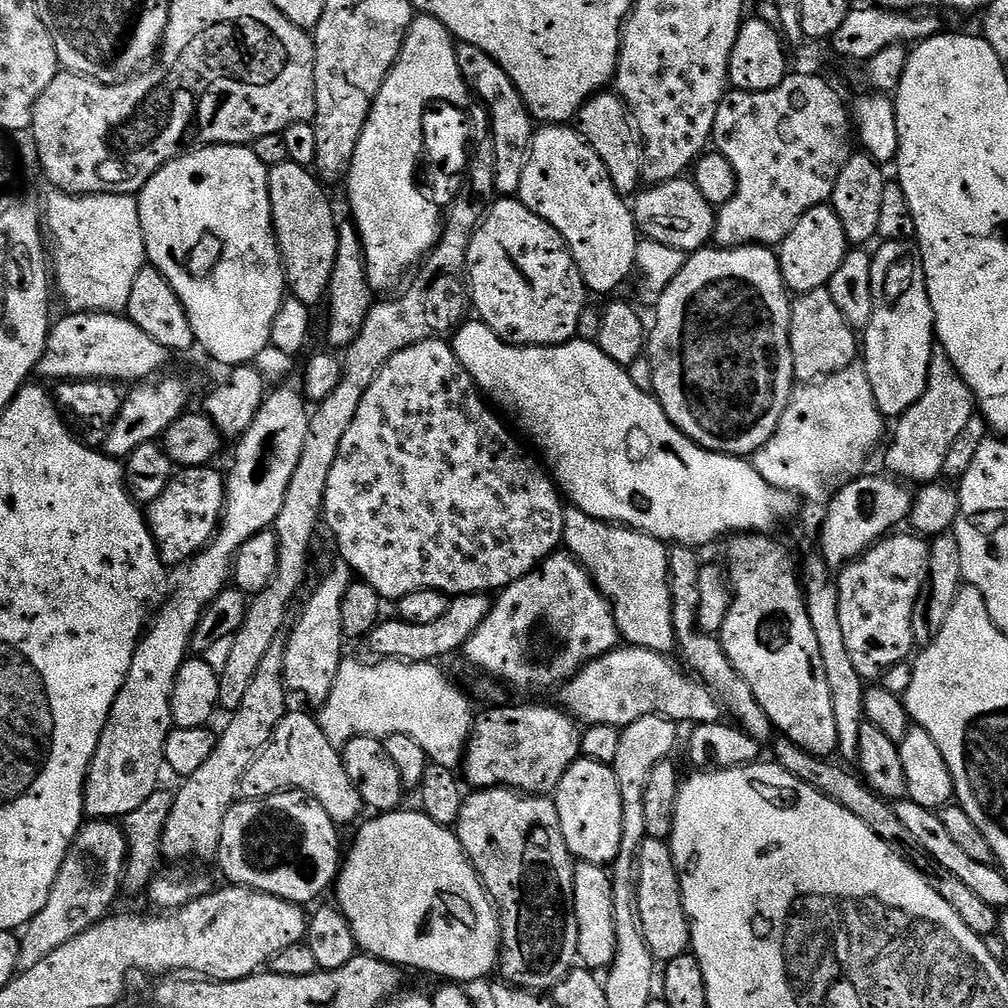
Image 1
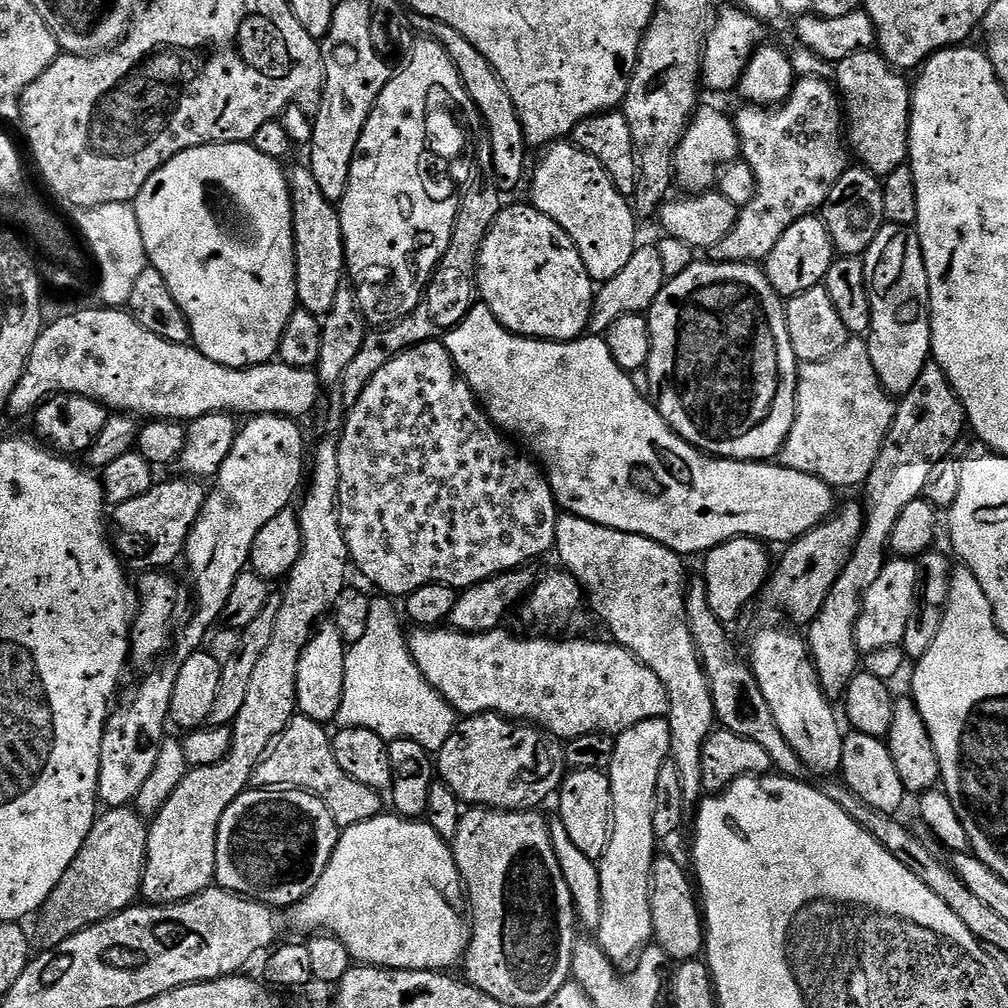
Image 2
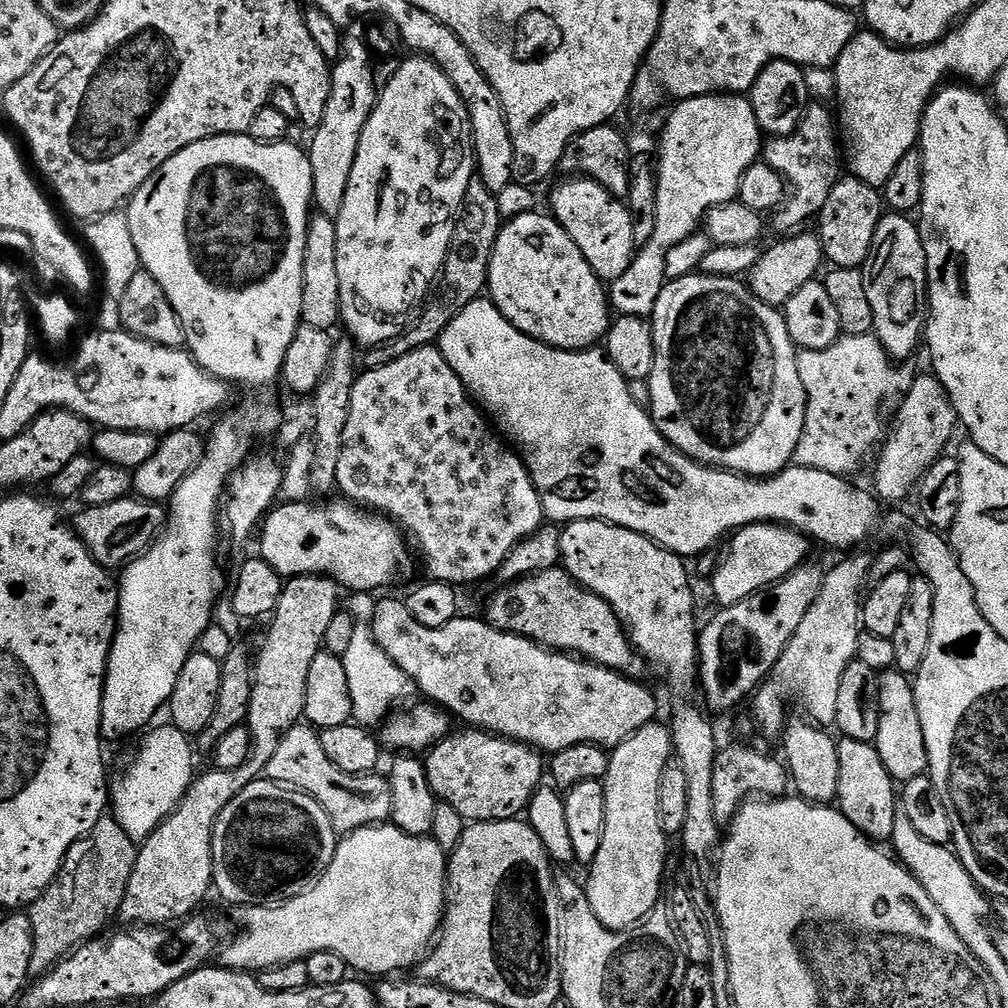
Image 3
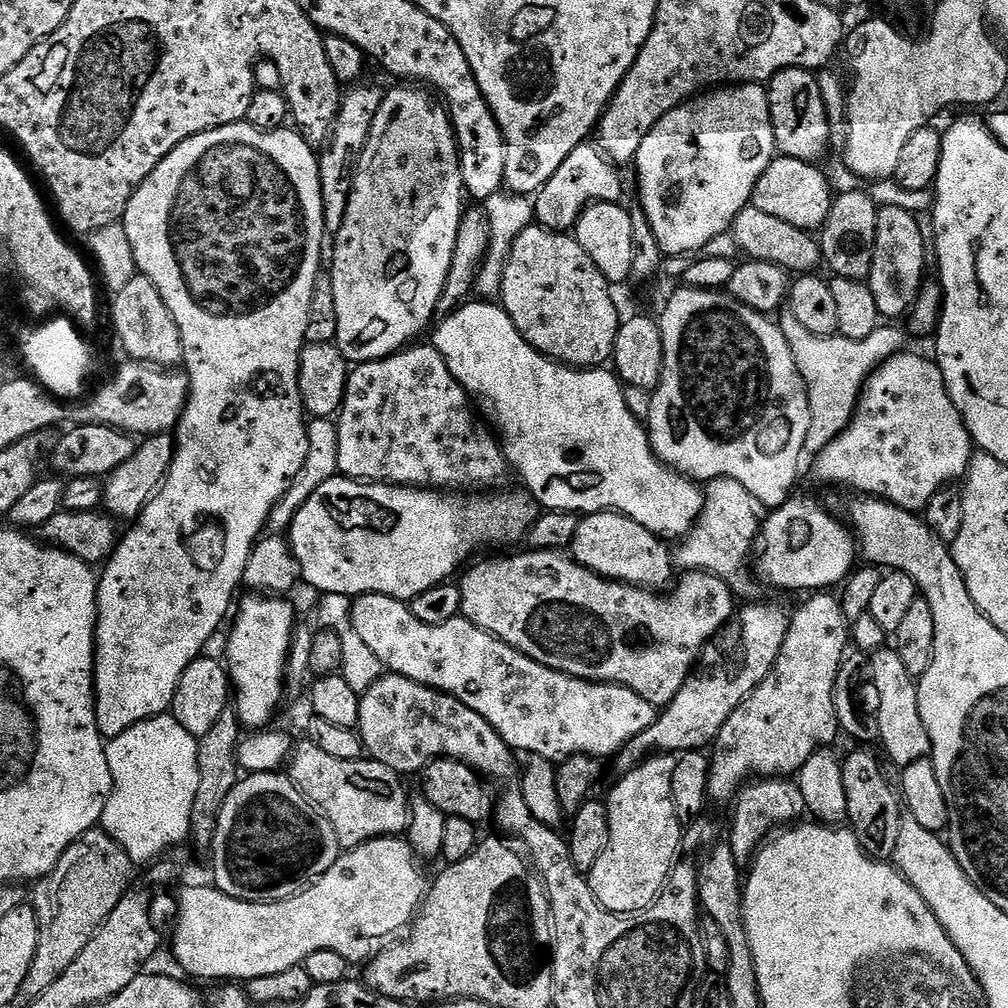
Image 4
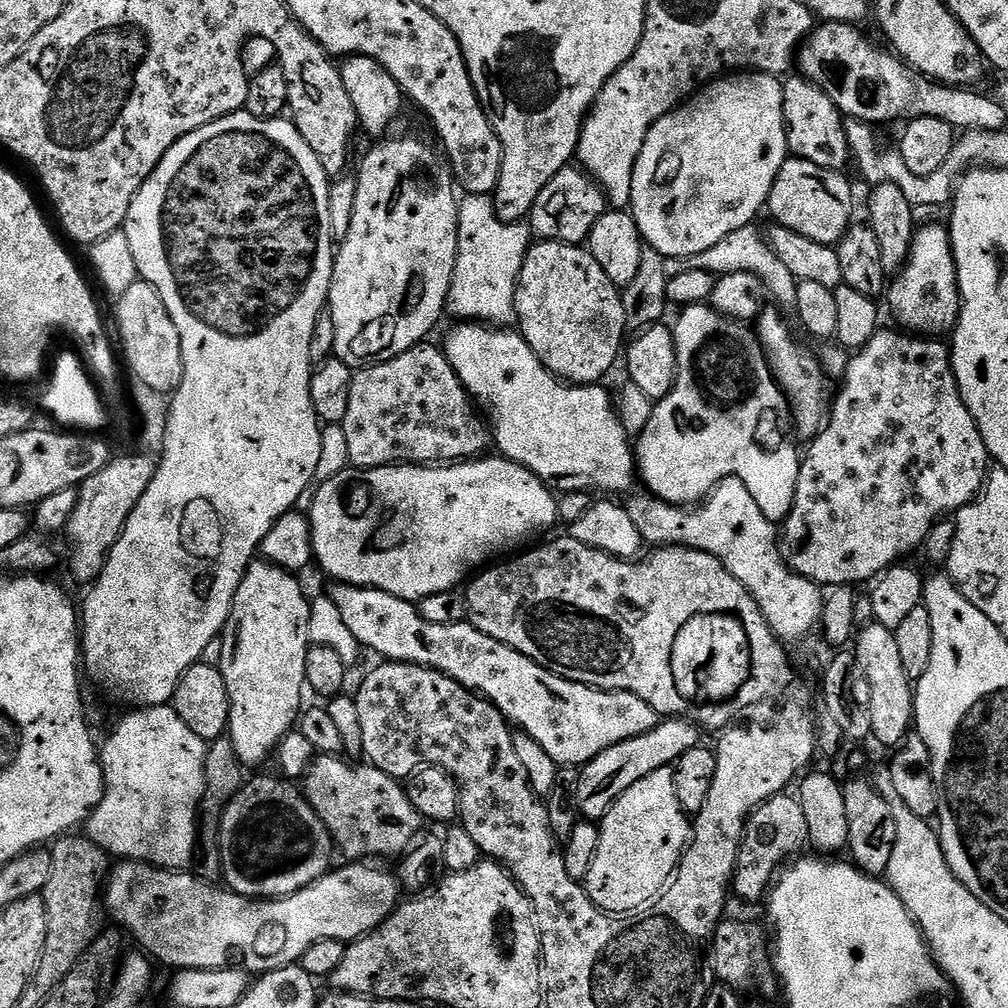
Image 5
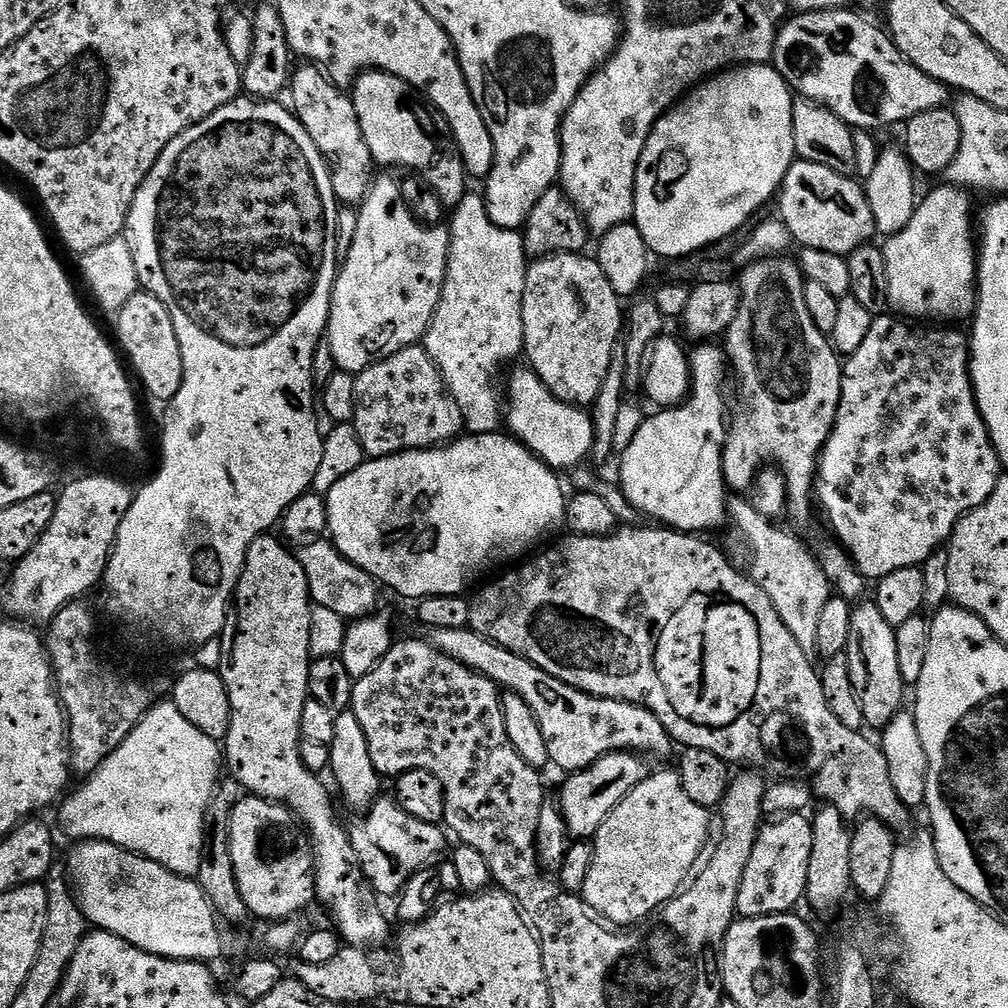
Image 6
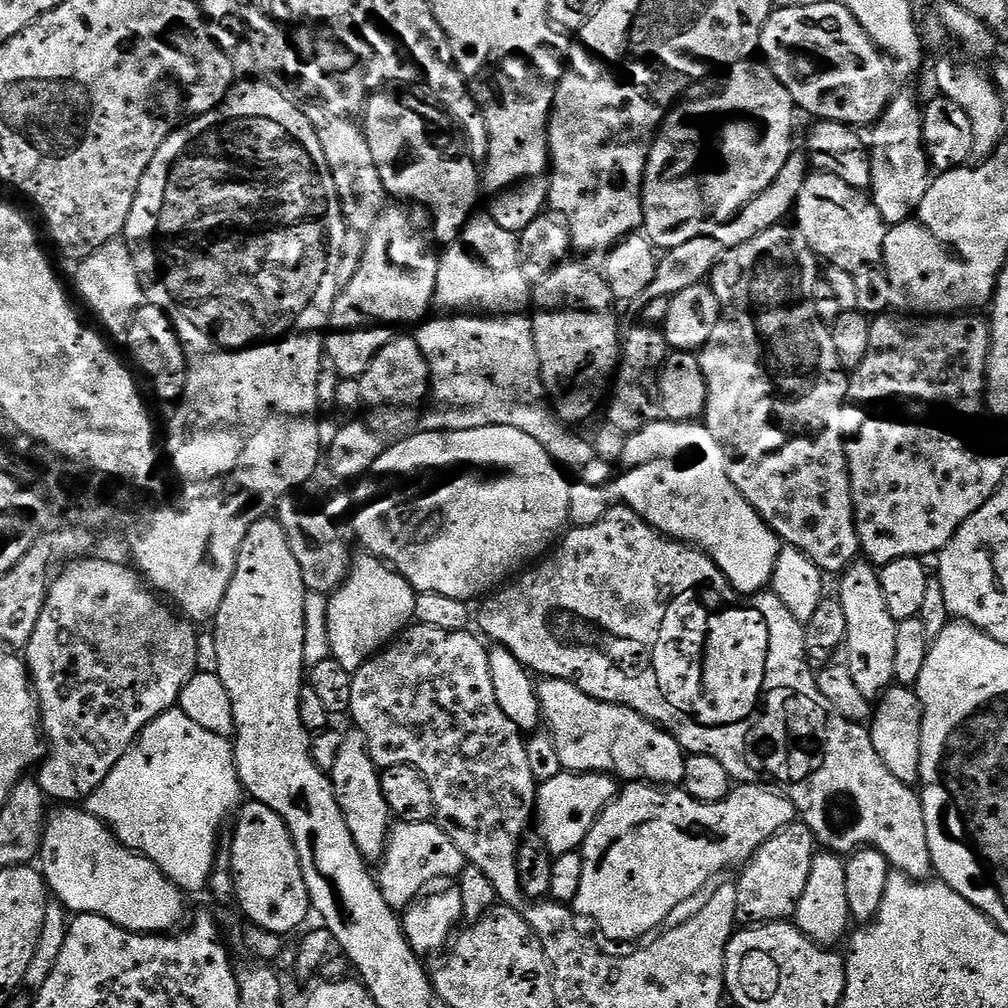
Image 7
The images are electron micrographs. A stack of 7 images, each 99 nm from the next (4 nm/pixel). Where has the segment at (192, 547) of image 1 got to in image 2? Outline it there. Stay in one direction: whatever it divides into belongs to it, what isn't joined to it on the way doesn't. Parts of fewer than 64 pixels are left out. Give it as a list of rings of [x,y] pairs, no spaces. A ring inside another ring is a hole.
[[[179,479],[153,483],[146,494],[133,498],[131,502],[115,505],[113,512],[116,513],[110,516],[115,532],[114,547],[129,569],[168,570],[179,556],[181,559],[185,555],[188,536],[204,511],[206,488],[200,485],[203,483],[199,479]]]

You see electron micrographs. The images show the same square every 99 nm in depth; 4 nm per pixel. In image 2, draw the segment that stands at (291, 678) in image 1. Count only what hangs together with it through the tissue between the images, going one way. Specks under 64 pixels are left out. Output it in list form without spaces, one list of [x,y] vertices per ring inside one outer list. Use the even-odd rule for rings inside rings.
[[[324,622],[317,627],[302,650],[302,658],[298,658],[298,682],[296,683],[296,707],[299,715],[310,718],[314,722],[328,726],[338,714],[338,706],[342,706],[342,690],[346,682],[346,645],[335,623]]]

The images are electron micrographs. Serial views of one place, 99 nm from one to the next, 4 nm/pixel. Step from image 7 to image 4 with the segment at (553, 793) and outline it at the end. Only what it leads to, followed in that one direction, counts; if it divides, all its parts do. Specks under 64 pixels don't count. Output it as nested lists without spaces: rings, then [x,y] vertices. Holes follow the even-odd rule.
[[[748,602],[739,609],[732,637],[710,645],[704,652],[704,661],[696,668],[696,676],[689,675],[680,693],[657,715],[655,722],[624,745],[618,756],[621,769],[635,768],[653,754],[699,752],[715,741],[722,726],[726,726],[726,718],[770,674],[774,662],[778,662],[782,642],[786,642],[786,630],[792,621],[789,609],[780,604],[760,603]]]

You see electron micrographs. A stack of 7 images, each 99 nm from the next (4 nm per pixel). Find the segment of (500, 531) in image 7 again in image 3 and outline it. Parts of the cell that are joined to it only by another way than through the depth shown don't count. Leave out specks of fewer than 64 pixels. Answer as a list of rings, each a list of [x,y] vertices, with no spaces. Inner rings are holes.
[[[339,499],[332,504],[336,516],[312,504],[313,502],[277,503],[264,518],[258,532],[260,559],[265,560],[283,578],[326,576],[329,580],[336,581],[341,589],[351,590],[353,593],[375,593],[375,588],[384,588],[395,582],[400,567],[408,560],[409,545],[405,535],[387,517],[363,510],[347,499]]]

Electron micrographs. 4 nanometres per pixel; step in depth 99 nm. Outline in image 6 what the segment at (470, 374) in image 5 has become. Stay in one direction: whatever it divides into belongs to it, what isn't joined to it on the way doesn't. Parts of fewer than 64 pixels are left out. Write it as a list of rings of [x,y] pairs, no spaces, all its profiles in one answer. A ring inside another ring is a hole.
[[[521,366],[508,380],[506,428],[515,439],[526,445],[553,470],[575,470],[581,467],[589,459],[595,438],[591,415],[575,404],[567,404],[554,398],[554,394],[546,390],[543,382],[527,366]]]

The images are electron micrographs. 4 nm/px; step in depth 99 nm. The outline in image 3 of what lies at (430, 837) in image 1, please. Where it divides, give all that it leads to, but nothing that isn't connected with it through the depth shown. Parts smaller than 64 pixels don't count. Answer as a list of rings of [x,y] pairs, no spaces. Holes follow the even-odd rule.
[[[391,822],[360,828],[347,833],[337,843],[335,858],[309,892],[285,900],[279,906],[245,907],[240,916],[244,933],[219,949],[218,960],[223,967],[256,974],[266,968],[277,968],[279,964],[305,961],[315,952],[333,952],[347,962],[353,973],[365,972],[368,976],[384,978],[412,963],[413,967],[437,939],[444,922],[447,890],[448,862],[438,842],[428,836],[408,836]]]

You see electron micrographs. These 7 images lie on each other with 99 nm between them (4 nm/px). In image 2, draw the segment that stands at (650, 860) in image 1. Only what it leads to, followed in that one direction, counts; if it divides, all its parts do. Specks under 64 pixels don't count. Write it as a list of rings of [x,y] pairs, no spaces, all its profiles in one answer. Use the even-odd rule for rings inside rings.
[[[664,854],[657,855],[656,861],[652,864],[652,893],[650,894],[652,935],[655,943],[672,962],[697,959],[706,948],[704,917],[701,905],[698,903],[698,892],[686,868],[685,872],[683,866],[674,857]]]

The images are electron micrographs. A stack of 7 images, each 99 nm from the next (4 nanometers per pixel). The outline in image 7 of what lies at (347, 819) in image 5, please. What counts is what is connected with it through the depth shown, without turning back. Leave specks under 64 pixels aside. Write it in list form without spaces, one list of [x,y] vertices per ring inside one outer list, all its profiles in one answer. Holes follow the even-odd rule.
[[[393,823],[388,853],[378,866],[378,883],[382,890],[382,898],[386,898],[388,905],[397,914],[403,913],[416,903],[425,891],[423,888],[431,880],[444,880],[447,876],[459,877],[465,867],[466,861],[462,850],[458,850],[458,846],[450,842],[450,838],[440,829],[439,824]]]

